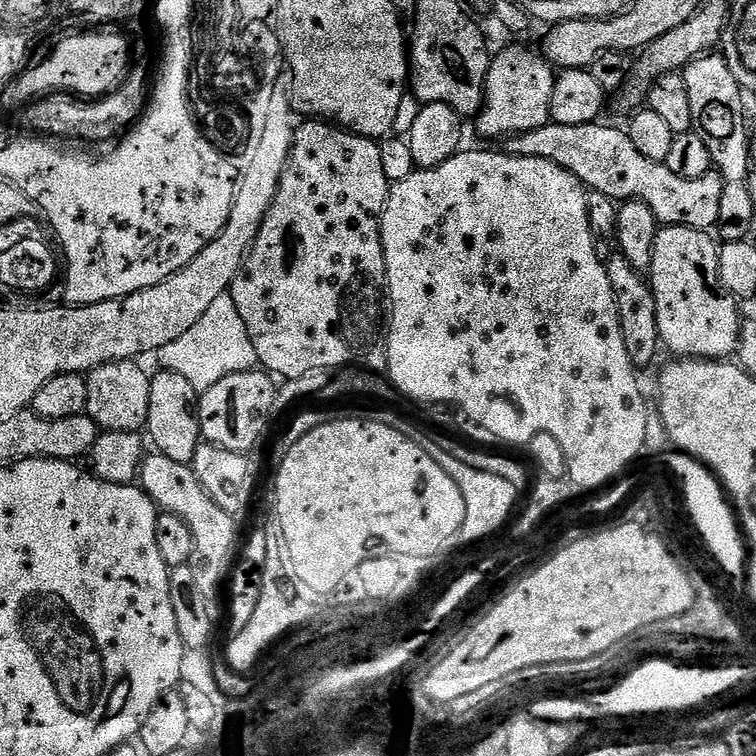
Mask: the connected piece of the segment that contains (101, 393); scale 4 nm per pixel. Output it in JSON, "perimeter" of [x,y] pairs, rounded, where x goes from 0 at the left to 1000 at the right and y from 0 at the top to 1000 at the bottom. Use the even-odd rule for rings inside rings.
{"perimeter":[[[152,476],[115,493],[115,549],[128,567],[140,571],[185,571],[194,562],[201,497],[184,487],[180,476]]]}

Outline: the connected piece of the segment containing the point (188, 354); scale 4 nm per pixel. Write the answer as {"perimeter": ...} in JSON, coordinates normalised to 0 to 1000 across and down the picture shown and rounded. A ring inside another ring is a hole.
{"perimeter":[[[304,389],[288,393],[246,442],[230,447],[230,452],[220,452],[220,458],[204,467],[204,476],[212,480],[216,491],[241,495],[241,500],[246,500],[265,521],[294,505],[294,500],[335,491],[341,481],[336,452],[331,452],[331,437],[325,437],[325,426],[320,426],[320,415],[315,415],[315,405],[310,405]]]}

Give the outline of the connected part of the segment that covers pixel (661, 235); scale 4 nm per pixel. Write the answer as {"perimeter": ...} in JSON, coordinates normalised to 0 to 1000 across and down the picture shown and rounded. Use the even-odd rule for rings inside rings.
{"perimeter":[[[878,299],[868,312],[865,347],[860,361],[860,377],[868,401],[869,429],[874,456],[885,460],[894,474],[925,474],[929,476],[958,476],[981,455],[981,422],[974,393],[955,378],[955,362],[950,357],[952,329],[948,319],[940,317],[930,302],[907,299]]]}

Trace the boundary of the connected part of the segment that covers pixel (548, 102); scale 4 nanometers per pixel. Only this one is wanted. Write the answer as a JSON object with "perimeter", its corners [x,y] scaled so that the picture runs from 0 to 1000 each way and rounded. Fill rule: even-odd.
{"perimeter":[[[667,63],[651,74],[646,108],[640,116],[640,142],[627,159],[632,179],[660,187],[712,172],[730,159],[730,131],[738,101],[731,86],[713,67],[709,69],[698,63]]]}

